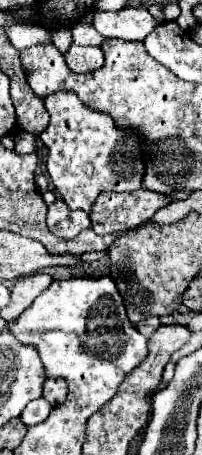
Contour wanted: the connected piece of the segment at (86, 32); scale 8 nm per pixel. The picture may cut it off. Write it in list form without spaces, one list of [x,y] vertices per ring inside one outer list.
[[[80,23],[76,25],[76,29],[72,29],[72,35],[74,35],[74,43],[76,45],[94,45],[94,47],[100,47],[104,43],[104,37],[88,23]]]

